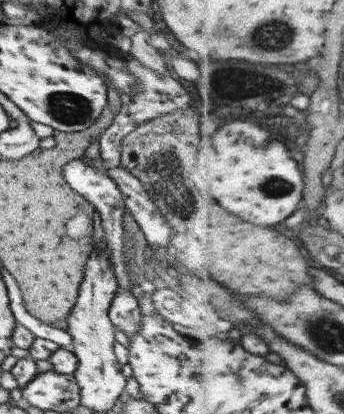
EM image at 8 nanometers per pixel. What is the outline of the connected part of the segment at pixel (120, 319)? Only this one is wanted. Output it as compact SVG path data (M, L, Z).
M118 289L112 298L109 316L114 327L120 329L128 337L140 330L142 314L137 299L130 290Z

